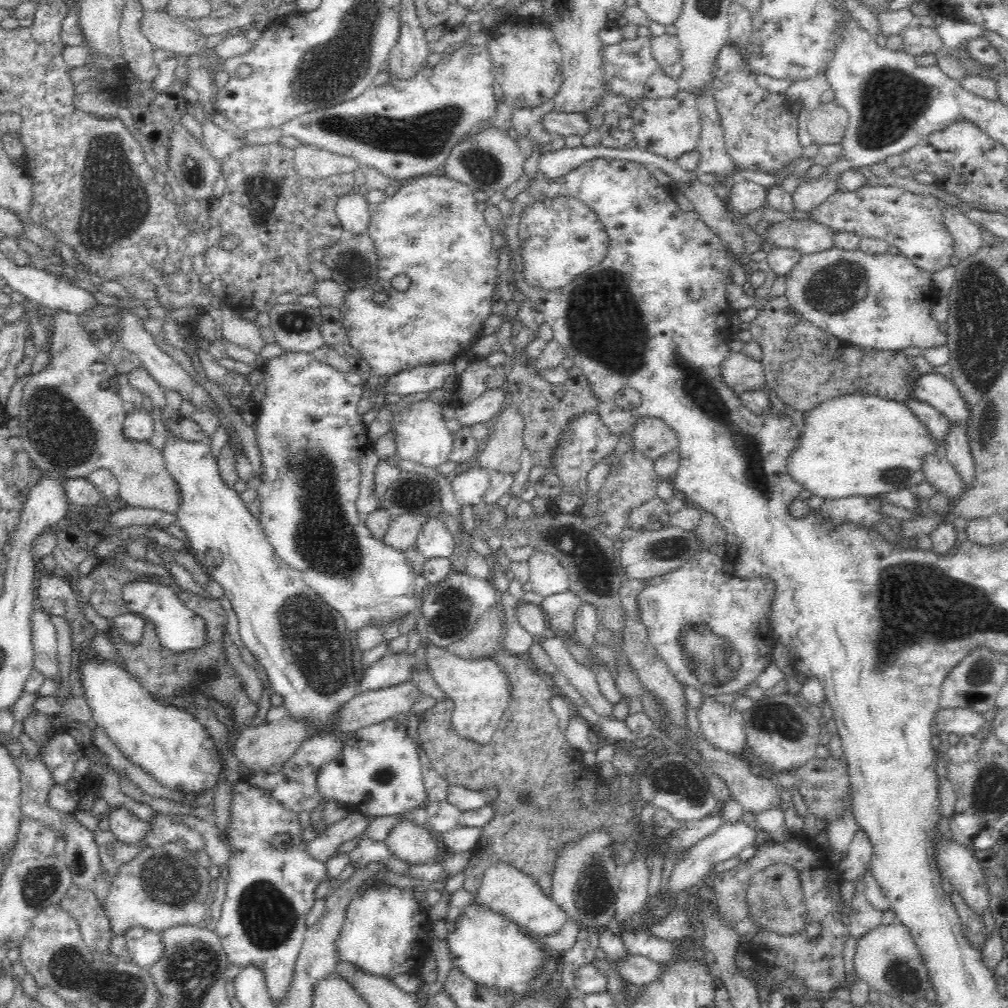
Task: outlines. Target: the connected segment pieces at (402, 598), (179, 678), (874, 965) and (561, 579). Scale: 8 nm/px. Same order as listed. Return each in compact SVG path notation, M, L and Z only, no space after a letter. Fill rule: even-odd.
M287 352L280 356L274 356L266 360L260 370L264 371L264 383L266 392L264 398L253 406L252 412L257 415L257 425L255 430L256 446L260 452L260 484L257 489L258 500L260 500L260 516L259 525L265 532L269 543L275 548L276 554L288 566L299 570L302 575L304 583L314 592L318 594L328 606L331 606L335 611L338 611L343 616L343 622L347 630L352 634L356 633L366 626L375 626L384 631L388 626L398 626L402 622L402 618L416 613L418 608L419 593L416 593L415 579L417 575L414 569L408 564L406 555L403 551L396 550L388 546L383 539L376 539L372 535L372 531L365 525L364 517L358 511L356 502L360 494L360 460L370 449L371 440L367 436L367 427L364 424L363 416L357 411L359 400L365 393L365 385L352 385L345 379L344 372L338 370L315 360L310 353L306 352Z
M178 585L172 586L172 588L190 610L197 615L202 615L205 628L208 630L208 644L199 650L173 654L169 649L162 648L159 638L154 632L152 622L144 628L144 648L137 647L138 643L125 641L112 628L110 640L120 655L126 659L127 667L125 670L142 685L146 692L156 698L158 696L162 696L162 698L172 696L172 694L180 692L182 688L188 688L188 690L198 688L198 692L204 690L208 694L208 698L214 698L214 700L230 708L232 720L236 722L237 726L248 725L256 716L257 704L247 696L244 687L242 687L242 679L235 675L235 669L228 664L225 652L222 650L224 648L222 638L226 630L228 615L222 608L220 600L204 598L201 595L183 590Z
M897 922L880 926L858 939L853 965L857 976L870 984L871 990L886 993L904 1005L925 998L930 987L927 966L915 940L908 929Z
M536 548L527 562L534 592L545 596L569 590L569 575L562 563L552 553Z

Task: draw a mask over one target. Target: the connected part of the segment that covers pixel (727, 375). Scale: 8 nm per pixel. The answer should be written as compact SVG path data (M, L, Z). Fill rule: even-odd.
M731 352L720 364L722 381L728 388L739 393L761 389L765 373L760 361L740 352Z

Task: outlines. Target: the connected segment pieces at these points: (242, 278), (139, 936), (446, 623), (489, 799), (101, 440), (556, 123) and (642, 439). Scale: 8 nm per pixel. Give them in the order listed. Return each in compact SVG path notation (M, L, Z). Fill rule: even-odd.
M280 143L250 144L236 148L222 160L226 188L218 199L210 200L209 216L217 225L220 236L237 236L237 245L233 249L224 249L220 243L210 245L203 254L206 272L212 274L213 282L208 285L210 292L219 303L239 311L255 308L259 312L268 312L277 303L281 294L312 294L312 281L315 276L310 271L313 261L310 254L315 248L323 247L342 238L345 233L335 213L335 204L339 196L354 190L354 175L351 172L334 173L332 178L306 177L298 174L295 165L294 149Z
M137 927L128 931L124 936L127 952L132 955L132 962L142 969L149 969L166 956L166 947L162 943L161 933Z
M450 572L446 580L428 584L423 593L419 615L424 617L426 632L432 644L446 648L470 634L486 610L498 604L499 588L464 572Z
M449 785L446 802L454 804L462 812L468 812L492 805L498 798L499 789L496 786L469 790L461 785Z
M42 309L40 312L40 321L43 325L50 326L50 354L48 354L48 364L42 372L38 372L36 375L30 375L28 382L23 386L23 394L21 397L21 409L19 412L19 439L23 445L23 450L29 454L32 460L32 464L38 466L44 473L50 473L50 475L66 475L70 479L88 477L88 474L97 468L108 469L119 480L119 492L120 498L124 499L127 506L140 507L140 508L154 508L162 512L168 512L175 514L176 509L179 507L179 492L177 484L174 482L172 475L165 469L165 460L163 459L163 453L160 452L160 448L152 446L149 440L131 440L126 437L125 434L125 418L127 417L126 410L122 405L122 396L118 393L120 388L117 386L117 380L120 373L115 368L115 365L107 358L106 355L100 352L100 349L96 346L94 339L84 328L84 324L80 322L80 316L73 314L72 312L65 312L64 310L55 309Z
M552 110L541 114L543 127L552 135L566 137L568 135L584 136L590 125L582 112L560 112Z
M641 416L633 426L633 447L654 460L678 448L676 435L661 418Z

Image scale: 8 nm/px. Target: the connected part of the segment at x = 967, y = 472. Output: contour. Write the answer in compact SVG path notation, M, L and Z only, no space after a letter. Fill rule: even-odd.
M953 425L948 441L949 444L945 446L946 455L961 478L961 492L968 492L968 490L972 490L972 486L976 482L976 463L974 463L972 451L970 451L969 437L964 429L958 429L956 425Z

